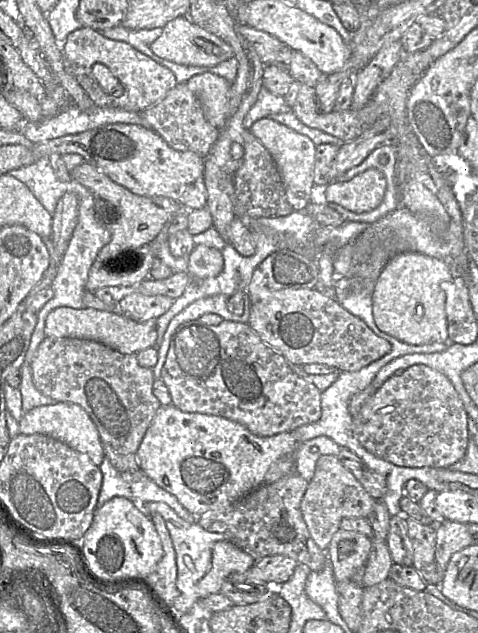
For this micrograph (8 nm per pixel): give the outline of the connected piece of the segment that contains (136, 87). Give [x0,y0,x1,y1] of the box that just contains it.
[61,26,178,112]

